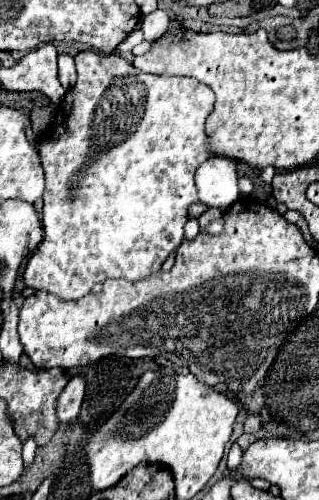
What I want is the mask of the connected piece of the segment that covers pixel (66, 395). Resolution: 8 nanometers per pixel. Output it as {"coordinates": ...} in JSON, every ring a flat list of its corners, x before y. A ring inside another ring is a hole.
{"coordinates":[[73,377,65,385,65,389,61,391,61,395,57,399,57,419,59,419,59,423,65,425,79,415,83,395,85,395,85,379,83,377]]}

